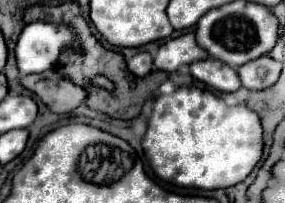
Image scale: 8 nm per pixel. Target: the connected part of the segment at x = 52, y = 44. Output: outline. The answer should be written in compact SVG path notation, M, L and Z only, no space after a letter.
M30 23L18 39L18 69L22 75L42 73L54 67L64 47L74 45L76 35L66 25Z

